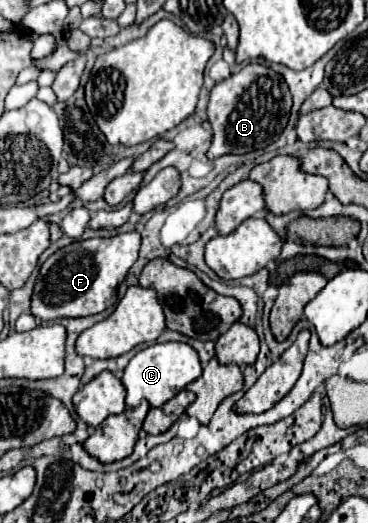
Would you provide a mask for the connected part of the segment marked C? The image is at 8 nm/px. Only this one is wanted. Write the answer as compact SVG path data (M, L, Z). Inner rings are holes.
M188 343L150 345L138 351L124 369L122 383L126 387L126 405L132 409L138 407L142 399L146 399L152 407L160 407L200 375L202 375L202 367L200 367L198 353Z

